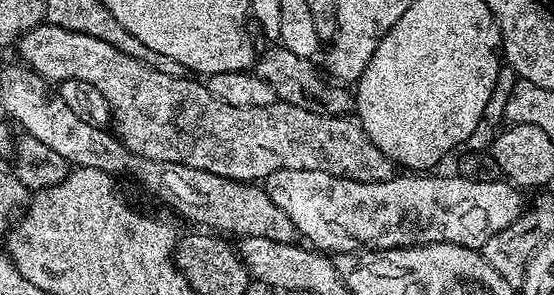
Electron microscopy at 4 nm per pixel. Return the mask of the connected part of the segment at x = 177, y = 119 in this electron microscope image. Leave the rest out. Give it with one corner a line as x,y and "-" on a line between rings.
34,28
18,37
17,48
22,55
21,63
47,82
79,80
96,86
110,107
114,135
128,150
144,158
169,165
183,164
229,180
247,182
265,181
266,176
276,170
320,170
324,174
343,176
365,184
388,180
396,172
394,161
370,141
362,125
346,116
321,116
300,110
300,106
288,106
281,102
269,104
266,108
228,106
208,91
205,83
198,81
197,84
194,78
172,78
168,74
160,74
160,70
152,70
144,66
144,62
128,58
128,54
116,50
116,46
100,42
100,38
88,38
88,34
76,34
63,28

